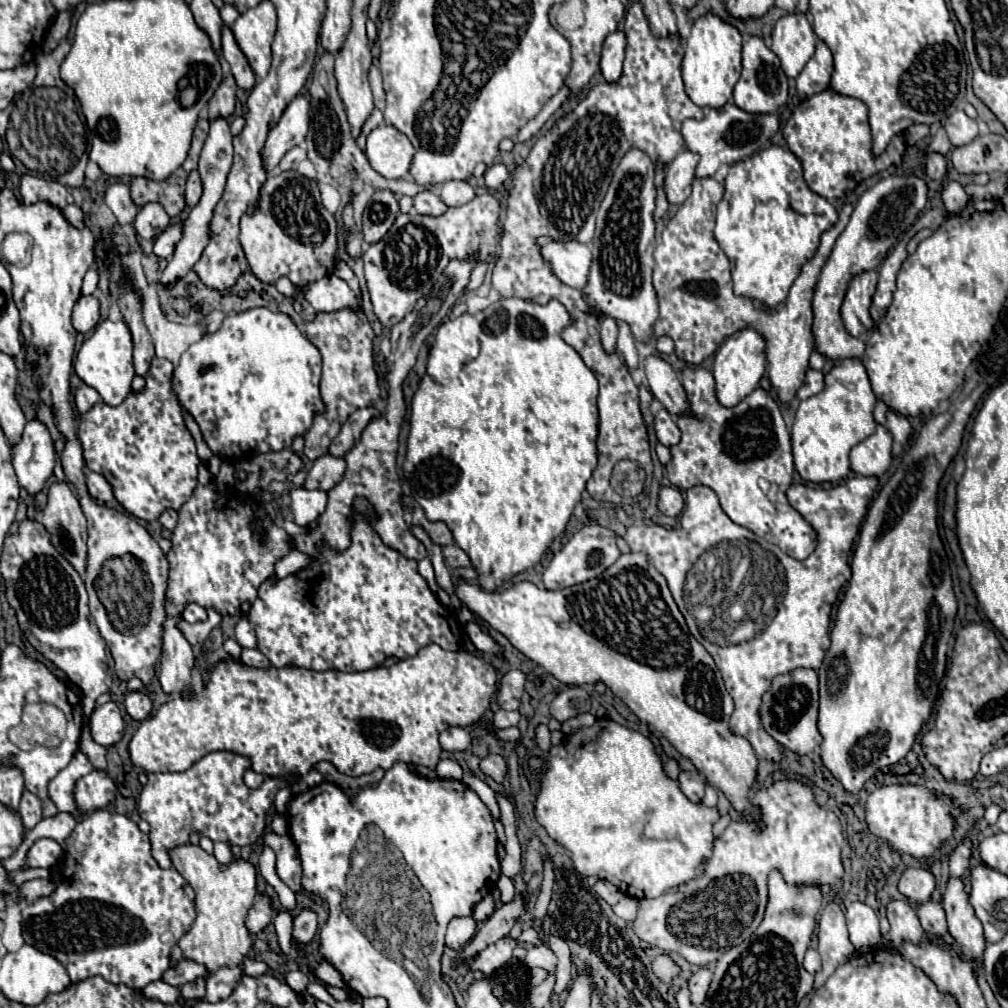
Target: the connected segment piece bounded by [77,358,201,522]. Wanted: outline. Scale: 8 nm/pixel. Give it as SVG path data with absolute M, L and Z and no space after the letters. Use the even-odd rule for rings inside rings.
M155 358L145 382L145 392L131 392L121 406L111 408L105 402L99 402L91 412L83 414L79 418L77 438L83 446L87 468L107 478L117 502L133 516L145 522L153 522L159 520L165 510L179 510L191 498L197 486L197 466L201 460L195 450L195 440L185 428L181 404L173 392L173 364L169 360Z

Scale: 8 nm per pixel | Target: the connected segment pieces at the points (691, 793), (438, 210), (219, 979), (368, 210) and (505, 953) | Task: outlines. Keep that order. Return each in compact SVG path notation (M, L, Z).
M682 771L679 774L679 784L689 800L699 802L703 798L705 784L703 784L702 776L697 771Z
M425 190L425 192L419 192L415 198L415 210L419 214L427 214L427 216L443 216L447 212L447 204L431 190Z
M223 968L223 970L217 970L209 980L207 980L207 994L205 994L205 1000L207 1002L221 1002L225 1000L231 990L235 988L235 982L239 980L241 976L241 968Z
M377 190L363 212L363 238L369 244L379 242L393 226L399 214L399 202L393 192Z
M501 938L499 942L487 946L485 950L481 950L475 960L469 964L469 970L471 972L483 972L483 974L495 974L499 972L505 964L511 964L511 958L513 958L513 948L517 946L515 940L511 938Z

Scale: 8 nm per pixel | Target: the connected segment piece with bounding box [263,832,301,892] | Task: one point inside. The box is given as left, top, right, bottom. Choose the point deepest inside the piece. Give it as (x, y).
(288, 866)

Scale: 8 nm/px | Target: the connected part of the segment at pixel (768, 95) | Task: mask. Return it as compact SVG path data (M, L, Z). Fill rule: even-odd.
M751 36L743 44L743 72L733 90L735 104L751 114L773 114L785 106L789 98L787 76L781 70L781 62L773 50L769 50L761 38Z

